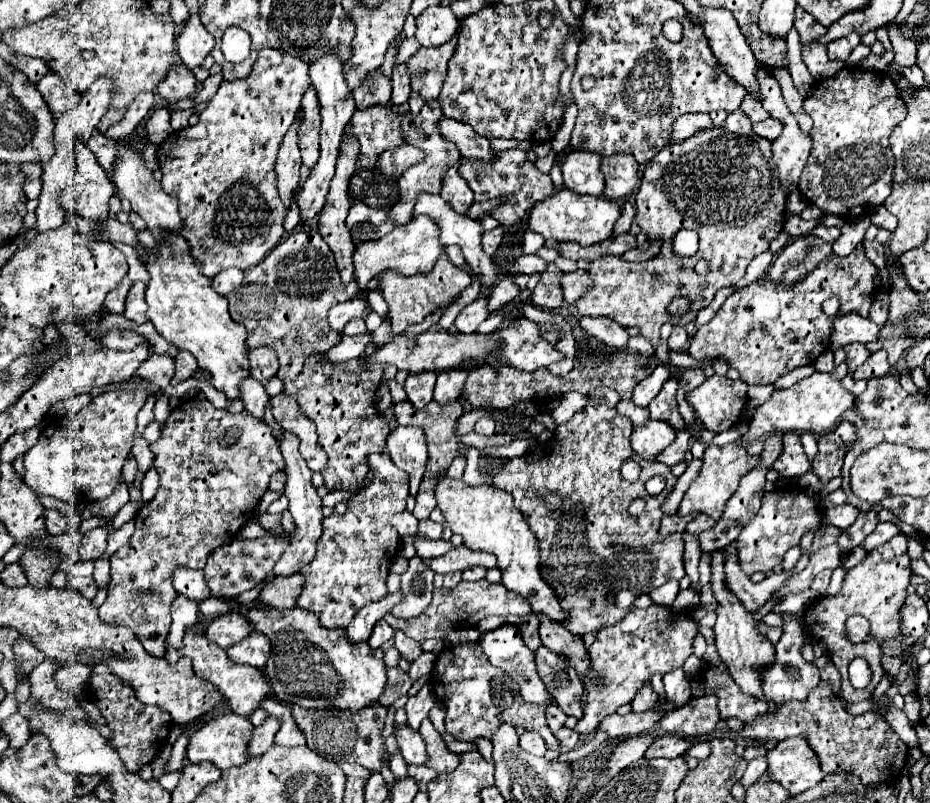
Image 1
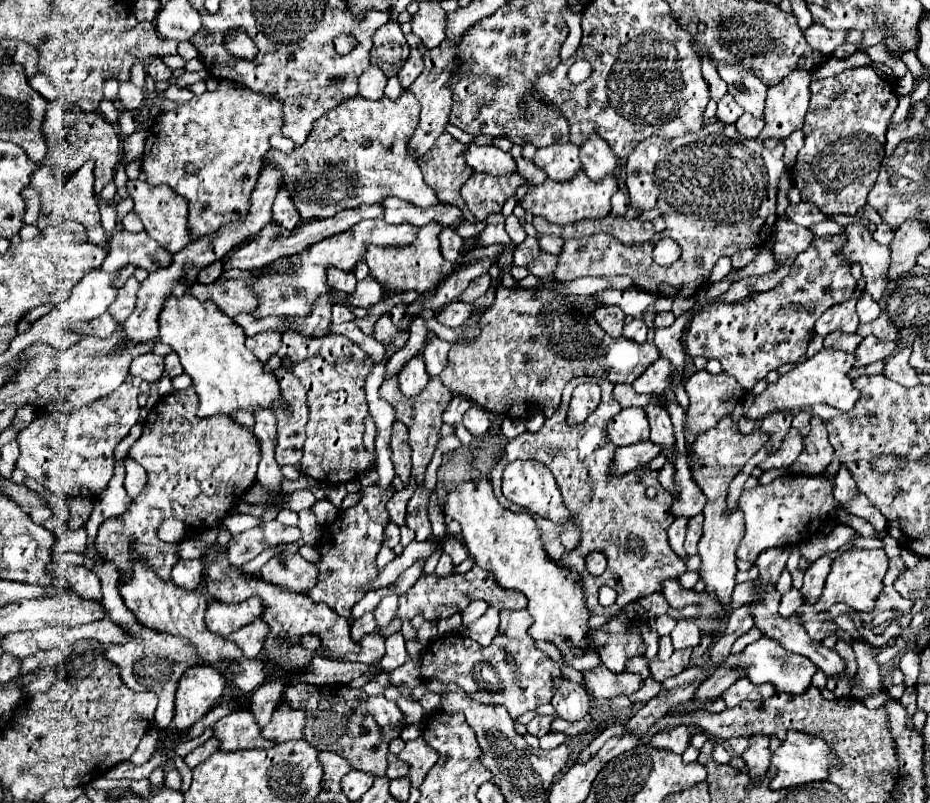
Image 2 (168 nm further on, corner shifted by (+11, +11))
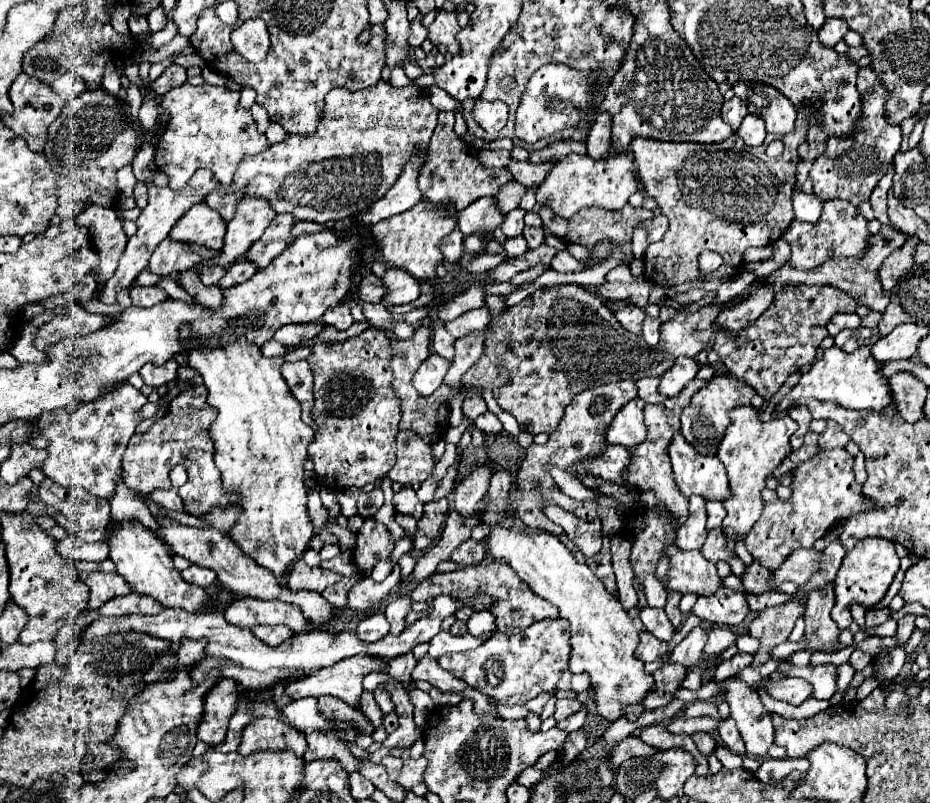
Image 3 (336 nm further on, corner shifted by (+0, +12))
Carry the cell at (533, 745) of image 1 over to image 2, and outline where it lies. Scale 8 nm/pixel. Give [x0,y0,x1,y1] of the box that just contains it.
[526,715,554,737]

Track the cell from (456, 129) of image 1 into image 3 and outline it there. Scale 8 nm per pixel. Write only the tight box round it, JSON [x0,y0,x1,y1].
[507,158,551,186]

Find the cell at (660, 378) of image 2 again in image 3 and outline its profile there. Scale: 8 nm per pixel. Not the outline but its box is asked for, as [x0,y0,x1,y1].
[659,356,699,396]

